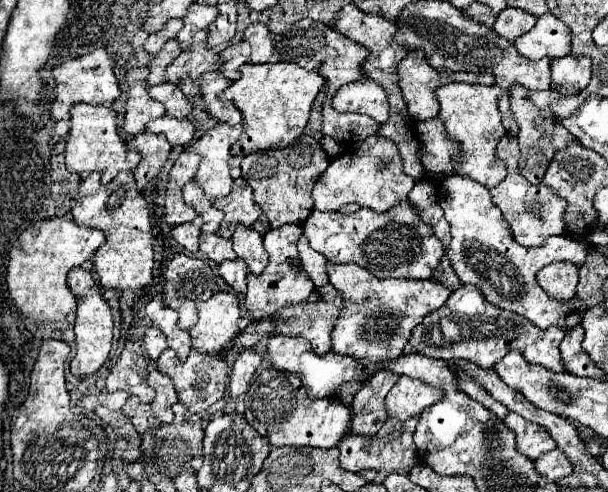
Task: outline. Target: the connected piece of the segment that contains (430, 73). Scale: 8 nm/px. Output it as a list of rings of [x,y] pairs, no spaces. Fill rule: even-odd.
[[[408,52],[408,56],[404,56],[398,64],[398,76],[400,76],[400,90],[402,90],[402,98],[408,106],[408,112],[412,118],[416,120],[426,120],[432,116],[438,116],[438,102],[436,102],[436,88],[448,82],[468,82],[468,84],[494,84],[492,74],[472,74],[472,72],[444,72],[444,70],[436,70],[428,64],[424,52]]]

